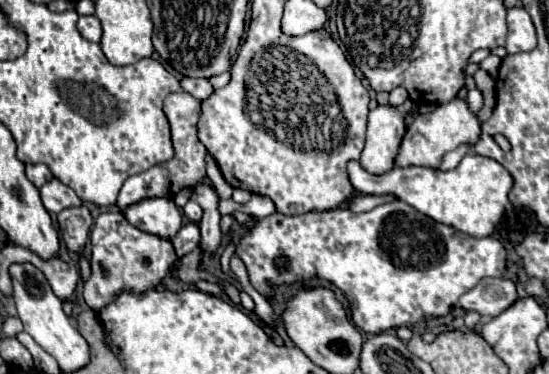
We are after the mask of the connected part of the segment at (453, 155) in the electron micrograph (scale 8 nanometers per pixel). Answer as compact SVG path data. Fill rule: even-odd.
M463 144L463 146L455 148L453 152L445 154L445 158L443 158L443 164L441 164L439 168L441 168L441 170L451 170L451 168L455 168L455 166L461 162L461 158L467 154L467 150L469 150L469 144Z

